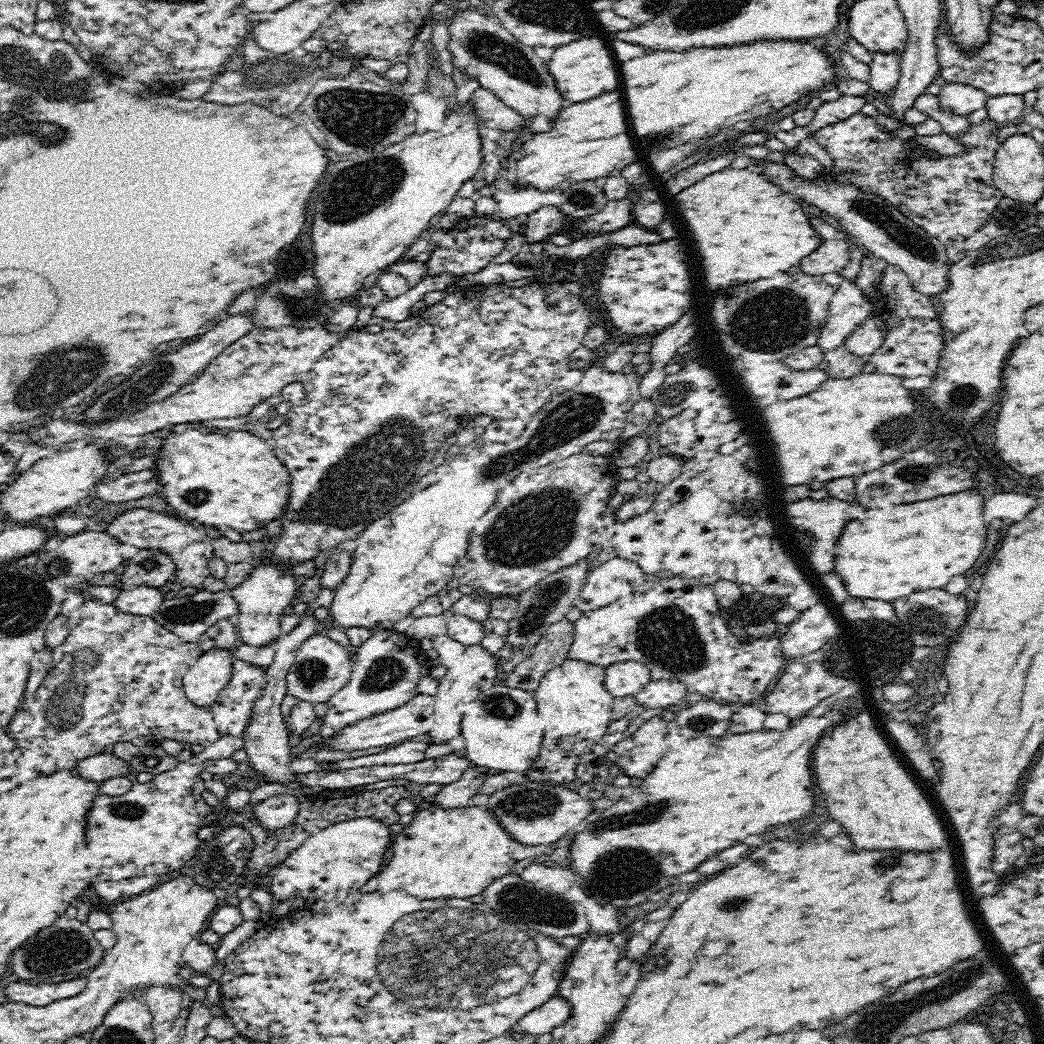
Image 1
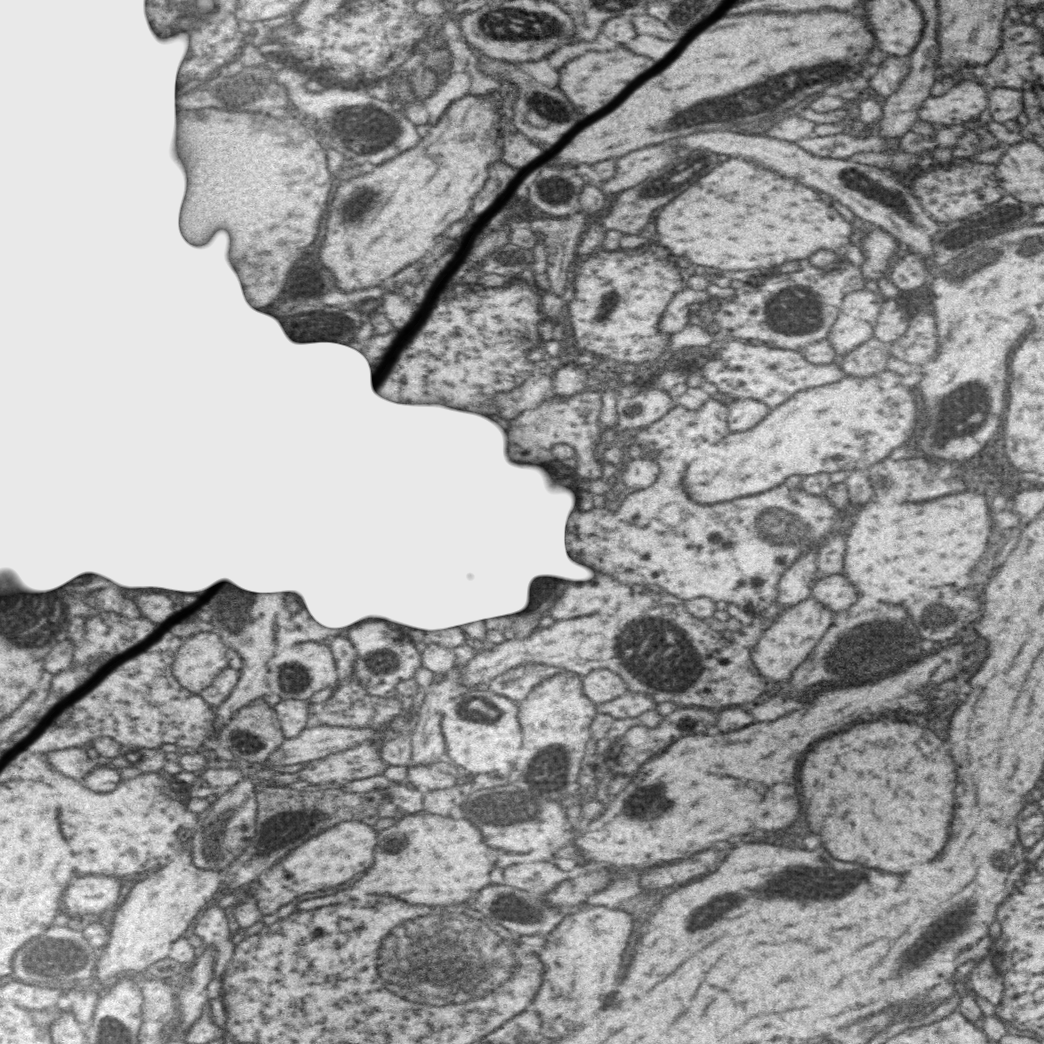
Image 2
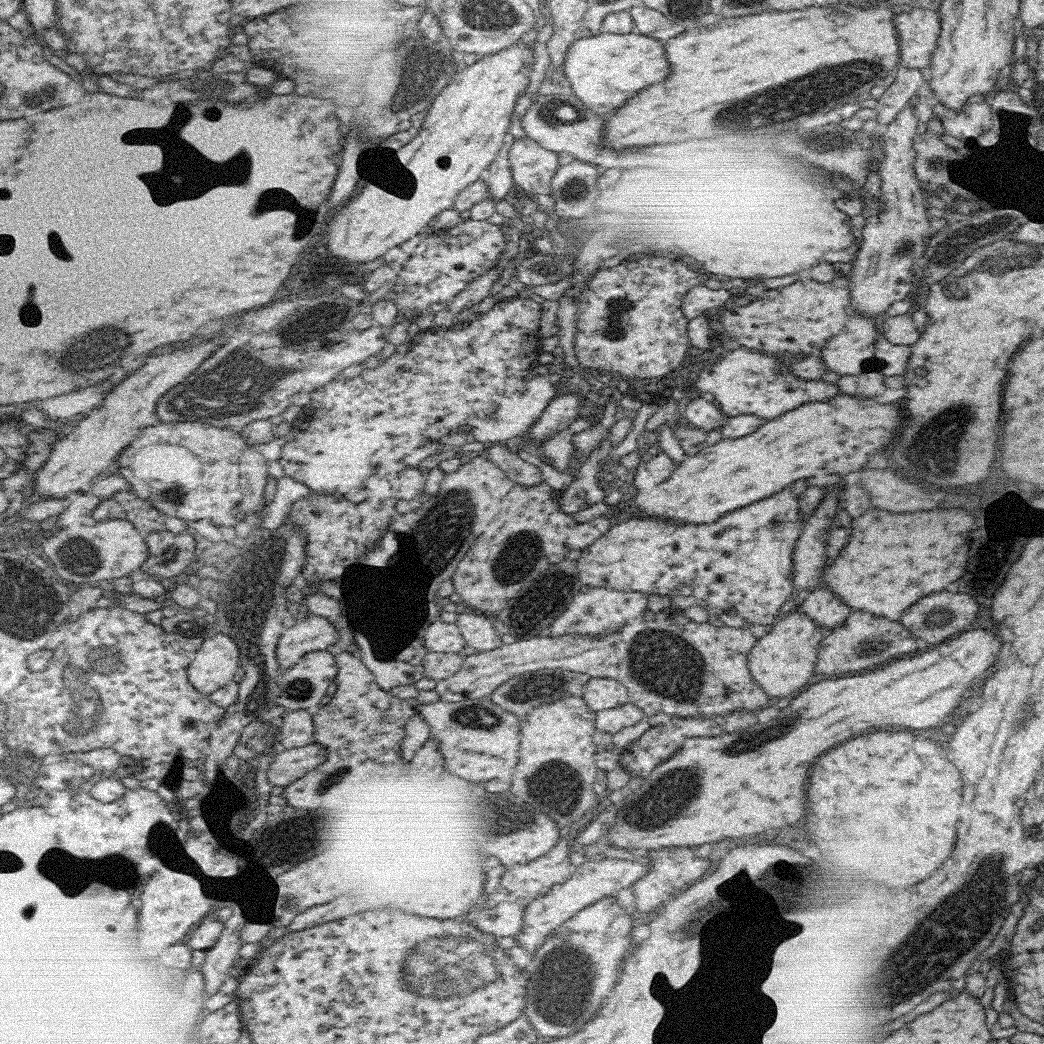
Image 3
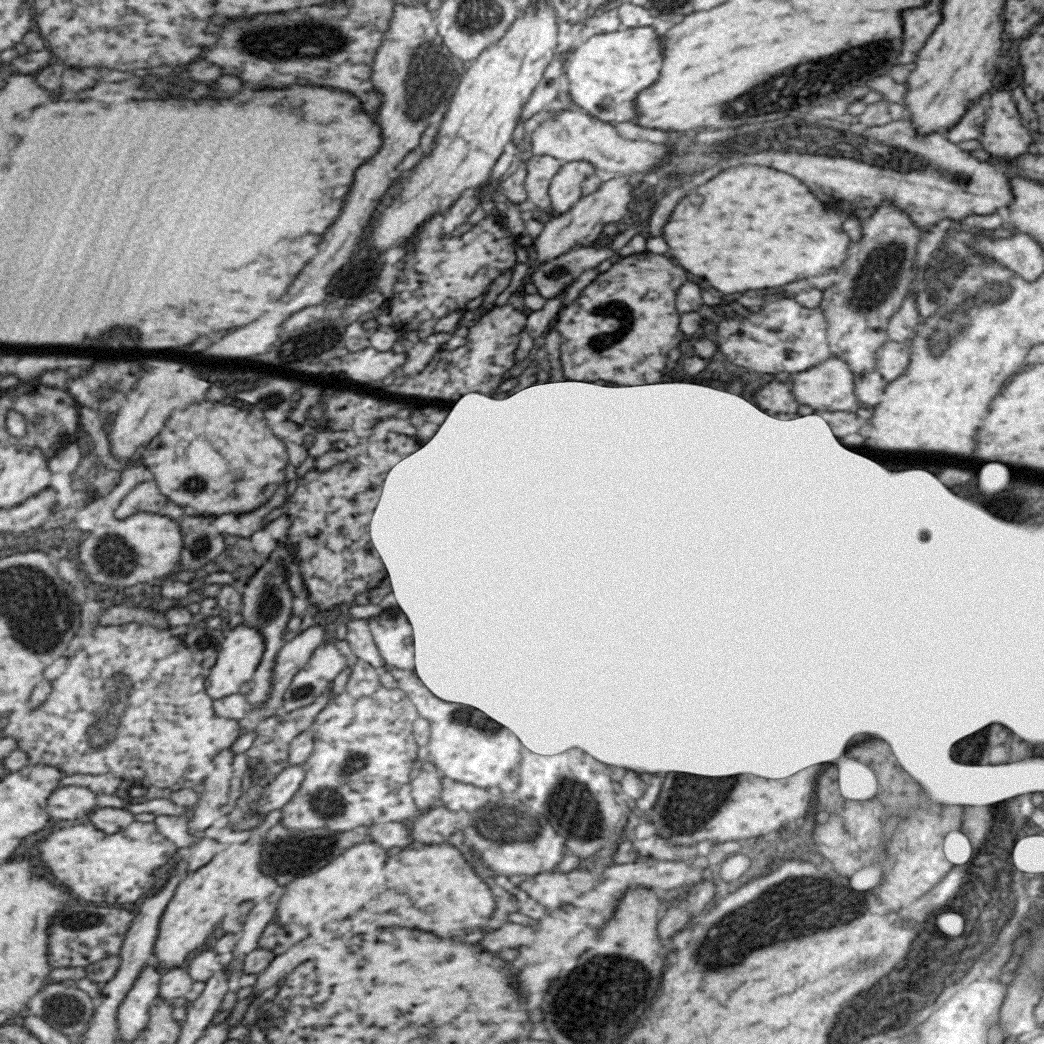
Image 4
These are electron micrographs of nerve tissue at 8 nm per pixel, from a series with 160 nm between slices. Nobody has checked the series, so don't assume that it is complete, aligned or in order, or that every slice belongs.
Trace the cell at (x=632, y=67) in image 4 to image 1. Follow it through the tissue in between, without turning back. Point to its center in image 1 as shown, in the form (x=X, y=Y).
(x=584, y=70)

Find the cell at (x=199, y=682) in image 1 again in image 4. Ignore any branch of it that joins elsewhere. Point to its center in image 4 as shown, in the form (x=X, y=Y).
(x=240, y=654)

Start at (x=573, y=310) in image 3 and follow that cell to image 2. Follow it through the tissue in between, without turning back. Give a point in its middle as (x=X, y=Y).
(x=562, y=235)

